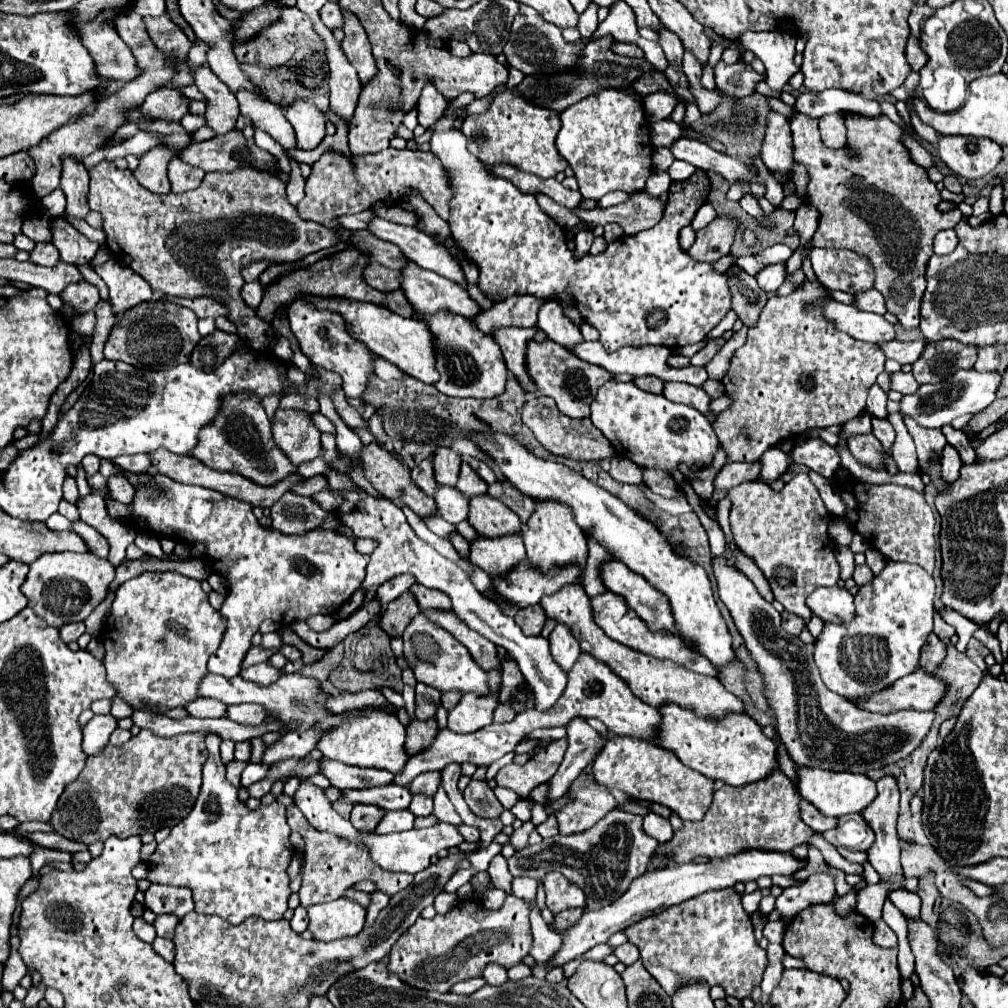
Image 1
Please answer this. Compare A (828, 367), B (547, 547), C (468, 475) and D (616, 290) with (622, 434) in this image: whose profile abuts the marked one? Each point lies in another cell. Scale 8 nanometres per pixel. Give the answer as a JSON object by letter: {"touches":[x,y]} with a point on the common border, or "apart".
{"A":{"touches":[715,433]},"B":"apart","C":"apart","D":"apart"}

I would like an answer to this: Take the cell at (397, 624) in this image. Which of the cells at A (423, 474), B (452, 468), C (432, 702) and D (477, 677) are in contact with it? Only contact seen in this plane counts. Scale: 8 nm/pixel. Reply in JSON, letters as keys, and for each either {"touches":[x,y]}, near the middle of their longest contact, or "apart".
{"A":"apart","B":"apart","C":"apart","D":{"touches":[409,623]}}

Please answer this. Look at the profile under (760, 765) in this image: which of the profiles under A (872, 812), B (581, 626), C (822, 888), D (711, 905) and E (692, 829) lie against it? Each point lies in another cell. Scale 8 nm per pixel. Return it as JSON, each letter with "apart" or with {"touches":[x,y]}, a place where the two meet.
{"A":"apart","B":{"touches":[698,713]},"C":"apart","D":"apart","E":{"touches":[753,781]}}

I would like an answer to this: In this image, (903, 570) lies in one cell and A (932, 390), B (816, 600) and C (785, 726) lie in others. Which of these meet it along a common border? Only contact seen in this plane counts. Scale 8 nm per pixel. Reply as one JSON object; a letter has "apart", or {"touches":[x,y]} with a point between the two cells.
{"A":"apart","B":{"touches":[849,619]},"C":{"touches":[826,685]}}

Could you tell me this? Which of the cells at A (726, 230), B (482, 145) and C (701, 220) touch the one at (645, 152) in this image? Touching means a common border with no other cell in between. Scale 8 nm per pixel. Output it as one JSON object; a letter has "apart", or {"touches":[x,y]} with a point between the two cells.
{"A":"apart","B":{"touches":[555,142]},"C":"apart"}

